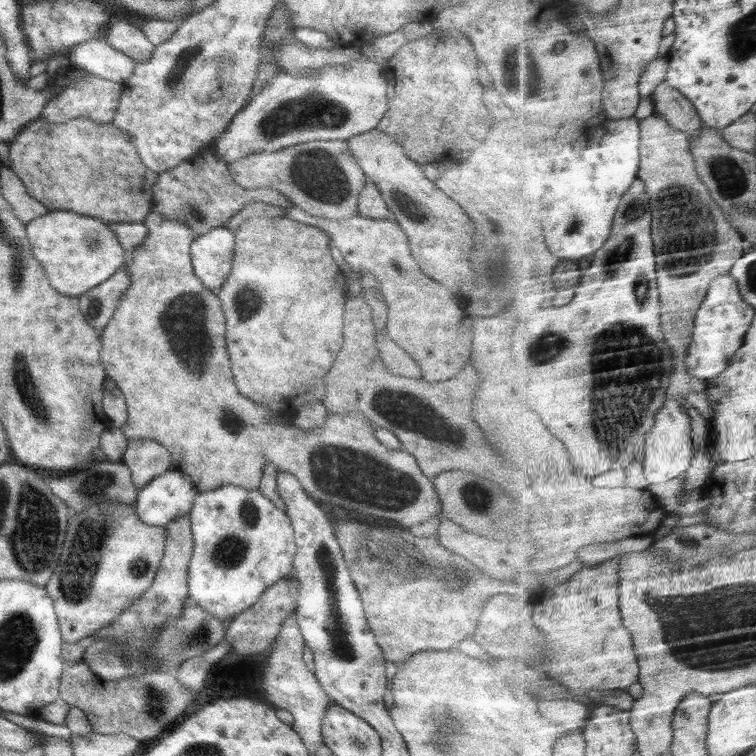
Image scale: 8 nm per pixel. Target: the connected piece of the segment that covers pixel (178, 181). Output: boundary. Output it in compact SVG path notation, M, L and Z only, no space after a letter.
M205 150L203 154L159 173L153 188L151 210L163 214L166 219L186 225L198 236L210 232L213 228L225 226L234 214L253 202L265 202L286 208L292 206L290 198L273 188L245 189L236 184L231 179L228 163L216 150Z

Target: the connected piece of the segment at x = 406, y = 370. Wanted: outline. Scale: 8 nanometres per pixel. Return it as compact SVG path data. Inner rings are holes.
M376 332L376 338L378 338L376 344L378 344L378 350L380 350L380 358L392 374L410 376L410 378L420 378L422 376L422 370L418 370L416 362L398 344L394 344L386 336L386 332Z

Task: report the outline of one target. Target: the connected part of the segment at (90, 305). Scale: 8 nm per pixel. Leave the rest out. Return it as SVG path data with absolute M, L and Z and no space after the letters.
M127 261L102 284L79 296L79 307L90 326L101 331L111 319L118 306L121 294L129 288L131 280Z

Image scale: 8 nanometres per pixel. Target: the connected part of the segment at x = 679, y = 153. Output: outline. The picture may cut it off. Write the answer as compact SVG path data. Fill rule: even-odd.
M656 114L641 121L642 161L639 178L646 182L647 193L653 212L653 238L659 265L659 286L664 302L664 330L668 344L675 352L675 359L686 360L695 333L695 324L700 307L704 304L712 283L718 277L730 273L735 264L749 249L749 243L736 230L722 206L716 202L706 182L699 175L695 158L691 151L692 135L680 130L662 114Z

